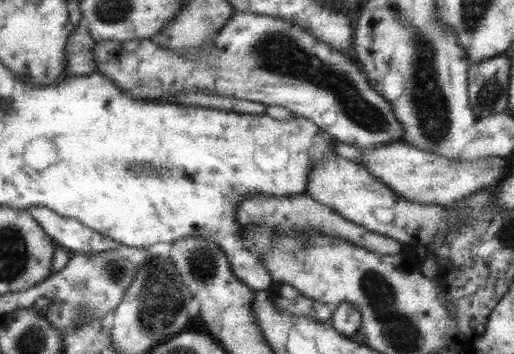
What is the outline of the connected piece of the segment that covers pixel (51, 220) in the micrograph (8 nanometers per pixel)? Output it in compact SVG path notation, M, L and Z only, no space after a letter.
M32 206L28 211L54 242L70 253L95 254L120 246L120 243L103 236L79 220L59 216L59 213L53 212L50 208Z

